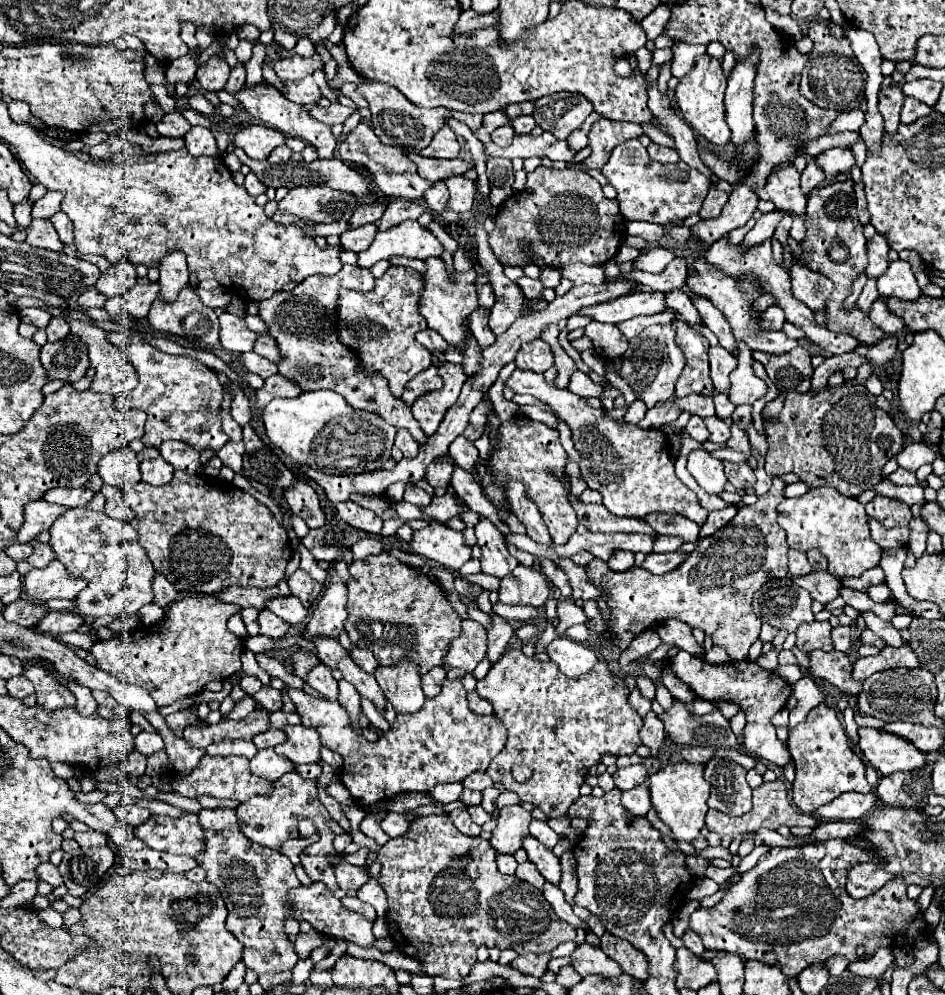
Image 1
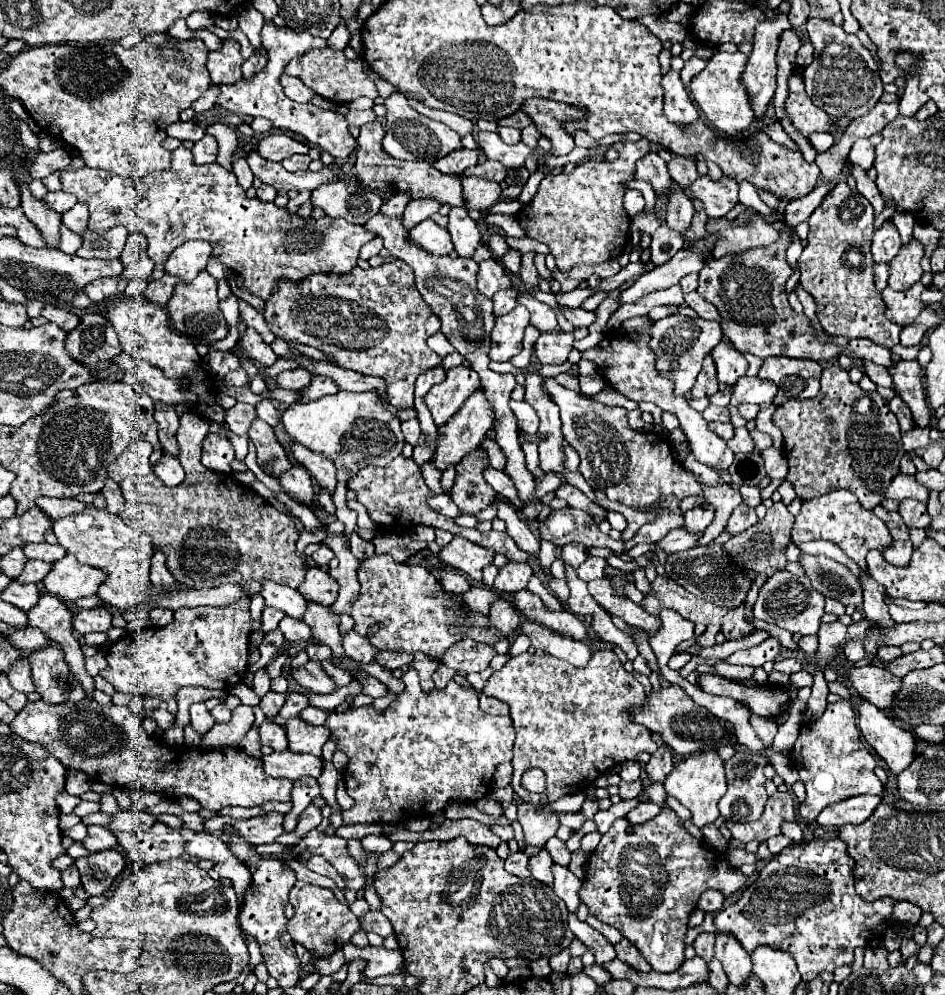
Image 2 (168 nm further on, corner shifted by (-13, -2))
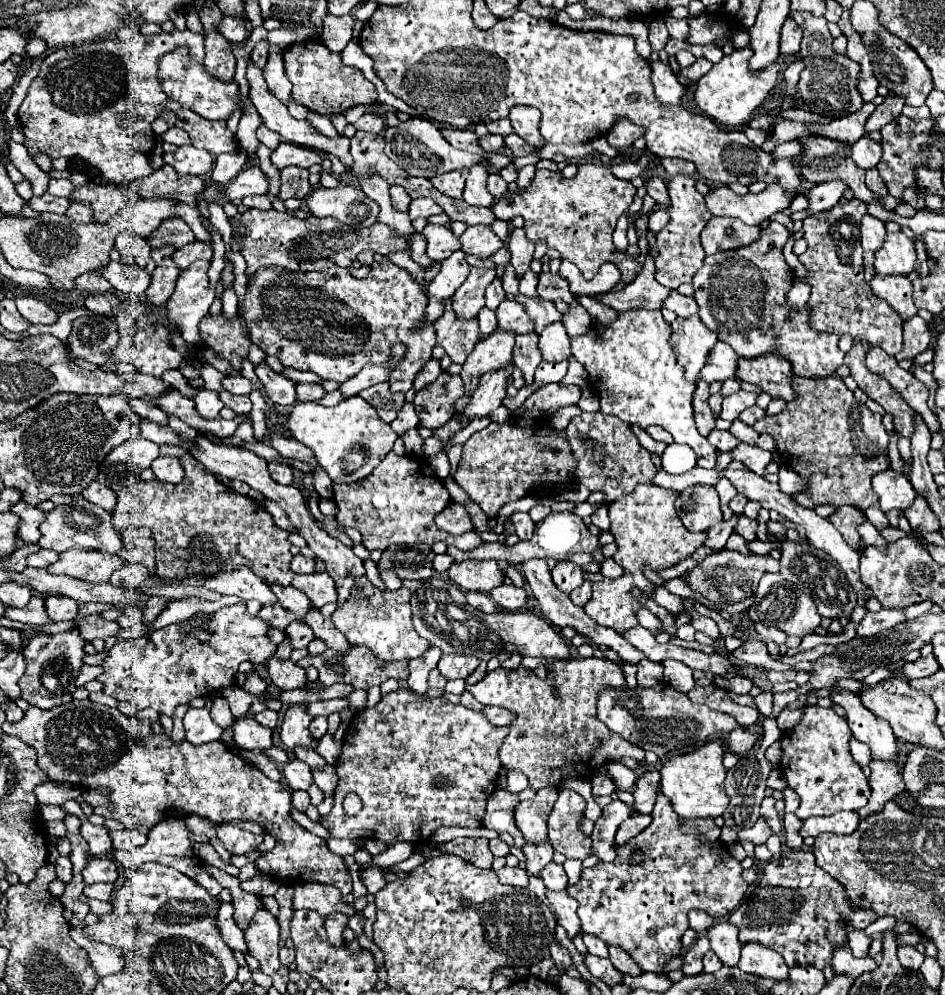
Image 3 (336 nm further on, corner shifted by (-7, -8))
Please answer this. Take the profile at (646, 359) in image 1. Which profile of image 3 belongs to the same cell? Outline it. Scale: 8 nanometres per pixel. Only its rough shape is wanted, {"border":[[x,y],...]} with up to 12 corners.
{"border":[[699,316],[675,318],[671,346],[695,382],[717,342]]}

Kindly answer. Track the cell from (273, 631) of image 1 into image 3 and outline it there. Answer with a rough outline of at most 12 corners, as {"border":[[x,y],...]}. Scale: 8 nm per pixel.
{"border":[[291,622],[285,628],[293,648],[307,648],[315,638],[307,624]]}

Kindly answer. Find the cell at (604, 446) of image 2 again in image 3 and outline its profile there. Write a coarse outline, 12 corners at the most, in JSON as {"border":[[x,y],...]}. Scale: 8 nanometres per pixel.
{"border":[[603,412],[565,428],[575,480],[605,502],[653,484],[651,454]]}

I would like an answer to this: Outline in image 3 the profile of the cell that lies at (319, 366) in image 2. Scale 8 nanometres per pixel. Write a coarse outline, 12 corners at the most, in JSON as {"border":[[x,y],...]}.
{"border":[[389,384],[369,386],[363,398],[385,422],[397,418],[405,394],[391,394]]}

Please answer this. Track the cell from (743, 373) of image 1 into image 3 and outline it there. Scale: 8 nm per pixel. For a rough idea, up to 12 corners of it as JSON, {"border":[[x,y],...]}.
{"border":[[743,390],[723,398],[721,418],[733,422],[757,400]]}

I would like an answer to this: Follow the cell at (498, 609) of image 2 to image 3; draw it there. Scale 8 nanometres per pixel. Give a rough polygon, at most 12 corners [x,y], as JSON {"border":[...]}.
{"border":[[469,592],[467,604],[485,612],[499,612],[491,596]]}

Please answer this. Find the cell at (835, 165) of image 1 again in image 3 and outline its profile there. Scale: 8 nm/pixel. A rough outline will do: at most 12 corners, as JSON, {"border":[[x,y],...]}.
{"border":[[863,136],[851,146],[851,156],[863,170],[881,160],[881,144]]}

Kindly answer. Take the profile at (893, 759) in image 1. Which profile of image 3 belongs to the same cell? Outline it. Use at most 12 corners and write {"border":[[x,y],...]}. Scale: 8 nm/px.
{"border":[[837,688],[831,700],[845,708],[853,738],[875,760],[897,758],[897,738],[857,694]]}

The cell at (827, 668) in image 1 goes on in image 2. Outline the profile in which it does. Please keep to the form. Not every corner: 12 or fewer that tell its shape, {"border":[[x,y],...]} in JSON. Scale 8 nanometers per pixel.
{"border":[[881,666],[849,668],[849,684],[891,712],[901,678]]}

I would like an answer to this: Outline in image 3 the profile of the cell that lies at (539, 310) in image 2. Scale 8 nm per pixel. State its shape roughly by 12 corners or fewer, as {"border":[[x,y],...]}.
{"border":[[515,298],[501,302],[499,328],[515,334],[535,332],[525,306]]}

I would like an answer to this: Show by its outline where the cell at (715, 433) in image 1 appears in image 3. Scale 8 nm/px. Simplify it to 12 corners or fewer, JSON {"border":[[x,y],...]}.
{"border":[[743,444],[731,450],[749,470],[763,476],[771,452]]}

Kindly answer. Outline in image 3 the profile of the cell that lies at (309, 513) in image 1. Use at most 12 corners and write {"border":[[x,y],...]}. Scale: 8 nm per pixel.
{"border":[[269,462],[269,474],[279,484],[293,484],[293,468]]}

